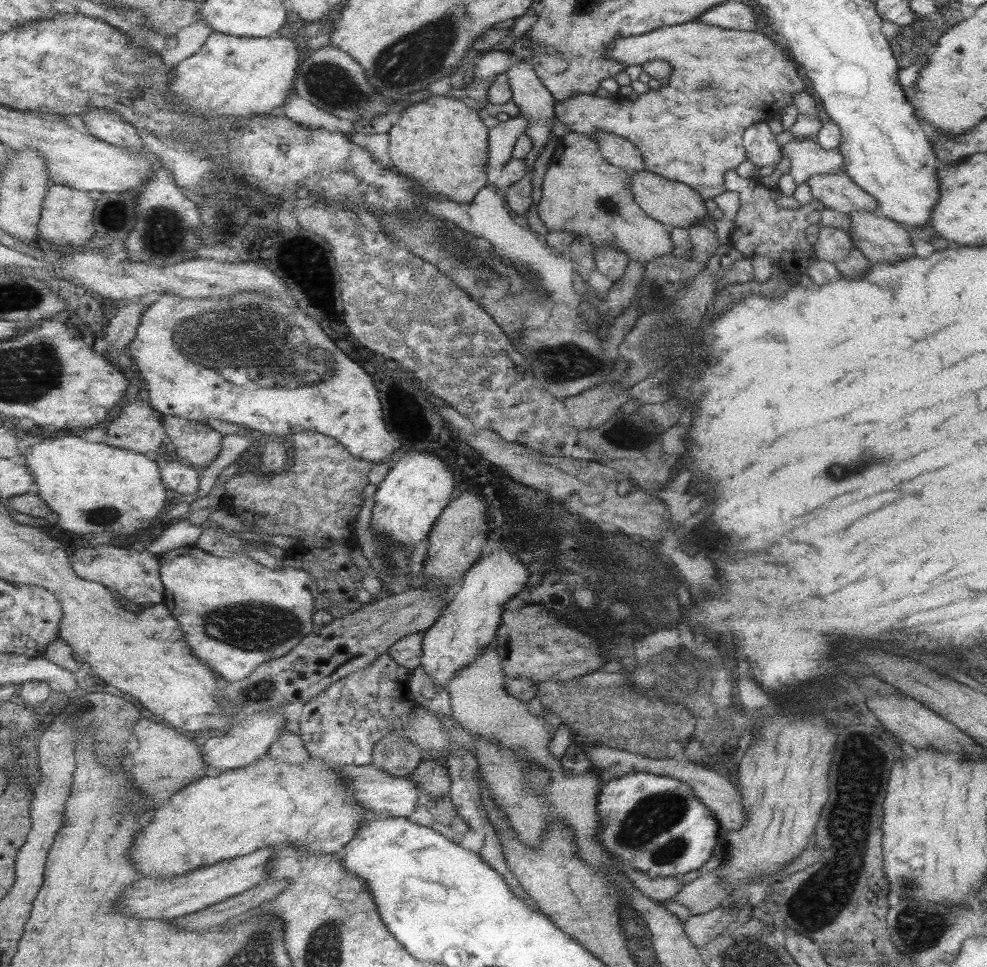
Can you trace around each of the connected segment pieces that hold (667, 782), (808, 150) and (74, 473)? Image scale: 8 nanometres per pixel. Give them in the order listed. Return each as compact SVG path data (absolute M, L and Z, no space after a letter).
M635 772L627 776L612 777L606 784L603 784L601 792L598 796L598 813L600 816L600 833L599 839L603 843L603 847L609 852L609 856L614 860L622 861L626 867L647 873L651 878L682 876L703 864L711 856L711 850L717 844L717 819L713 817L710 810L703 807L702 801L695 796L694 789L689 784L685 784L682 780L677 780L673 776L659 776L651 772Z
M794 139L779 144L780 154L789 158L788 176L796 186L811 176L829 176L842 170L843 159L836 149L823 150L816 141Z
M70 435L61 438L42 437L39 444L29 446L24 454L26 458L23 461L35 477L38 496L43 502L51 504L51 508L61 516L61 528L82 537L105 534L105 531L114 535L126 535L149 528L167 504L168 488L165 488L161 480L162 469L143 453L87 442L83 436Z

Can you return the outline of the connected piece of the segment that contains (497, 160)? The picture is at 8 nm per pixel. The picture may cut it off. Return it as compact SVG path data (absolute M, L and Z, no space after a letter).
M523 114L510 117L506 121L497 123L489 128L491 139L491 160L489 168L503 168L512 158L514 146L521 135L533 126L532 122Z

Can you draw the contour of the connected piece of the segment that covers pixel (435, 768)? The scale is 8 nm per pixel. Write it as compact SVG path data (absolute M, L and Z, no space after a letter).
M432 758L421 764L410 774L410 777L422 788L427 799L441 798L450 794L452 778L446 761Z

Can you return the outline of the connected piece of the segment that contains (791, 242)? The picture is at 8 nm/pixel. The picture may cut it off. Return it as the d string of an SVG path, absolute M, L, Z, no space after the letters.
M734 170L725 174L725 189L712 198L722 212L722 218L716 223L718 242L730 242L741 254L747 254L747 258L755 254L768 256L773 266L779 266L791 277L805 273L815 257L808 252L810 246L805 240L804 230L810 224L819 224L823 204L813 199L797 209L778 207L775 205L775 190L764 187L758 180L741 178Z

